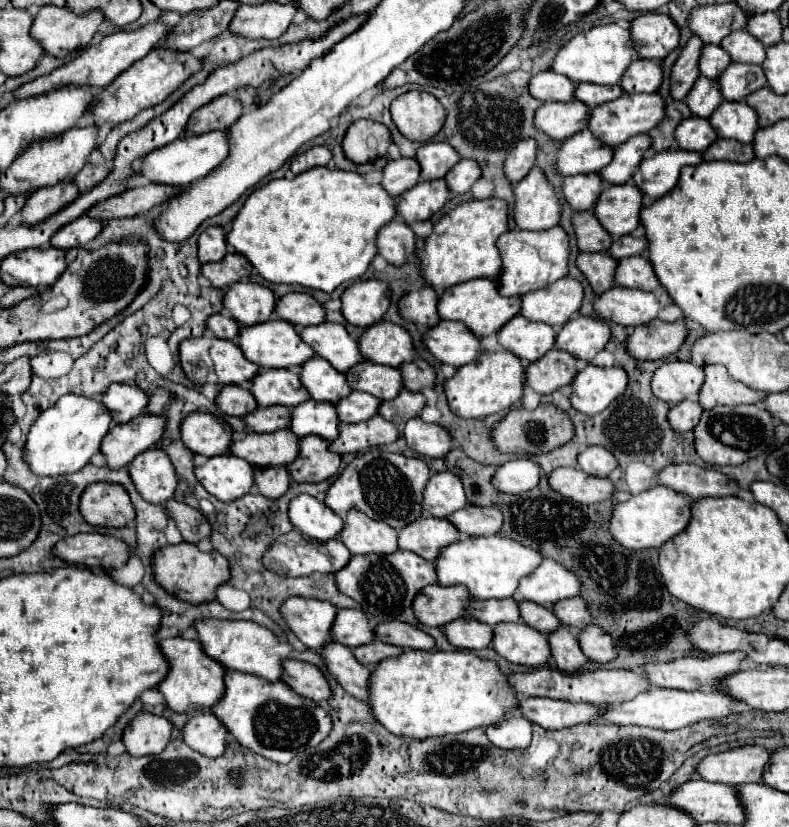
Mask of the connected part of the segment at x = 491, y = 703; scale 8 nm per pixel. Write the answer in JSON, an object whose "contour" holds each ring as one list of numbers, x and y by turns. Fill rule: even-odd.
{"contour":[[407,650,405,656,383,660,369,678,369,704,375,712,375,718,397,736,415,736,419,740,431,736,459,734,473,728,487,728,505,720,505,714,519,708,517,692,507,682,507,674,493,660,479,658,467,650]]}

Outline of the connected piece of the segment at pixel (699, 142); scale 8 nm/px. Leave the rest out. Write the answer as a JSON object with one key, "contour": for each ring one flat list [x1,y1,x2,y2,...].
{"contour":[[691,116,679,124,679,128,675,130,675,138,683,150,703,152,705,148,709,148,717,140,717,134,711,128,709,120,699,118,699,116]]}

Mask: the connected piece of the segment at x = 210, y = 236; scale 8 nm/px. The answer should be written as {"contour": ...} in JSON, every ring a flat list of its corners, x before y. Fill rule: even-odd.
{"contour":[[209,226,199,238,199,262,219,262,227,254,227,240,223,226]]}

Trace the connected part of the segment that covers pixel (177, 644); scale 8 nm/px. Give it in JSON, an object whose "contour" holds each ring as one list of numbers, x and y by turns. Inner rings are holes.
{"contour":[[167,638,161,640,161,650,167,656,171,670,167,678,157,686,157,690,165,696,165,702,175,712,191,712,195,708,213,708,225,690,225,666,211,656,205,654,199,640,187,640,187,638]]}

